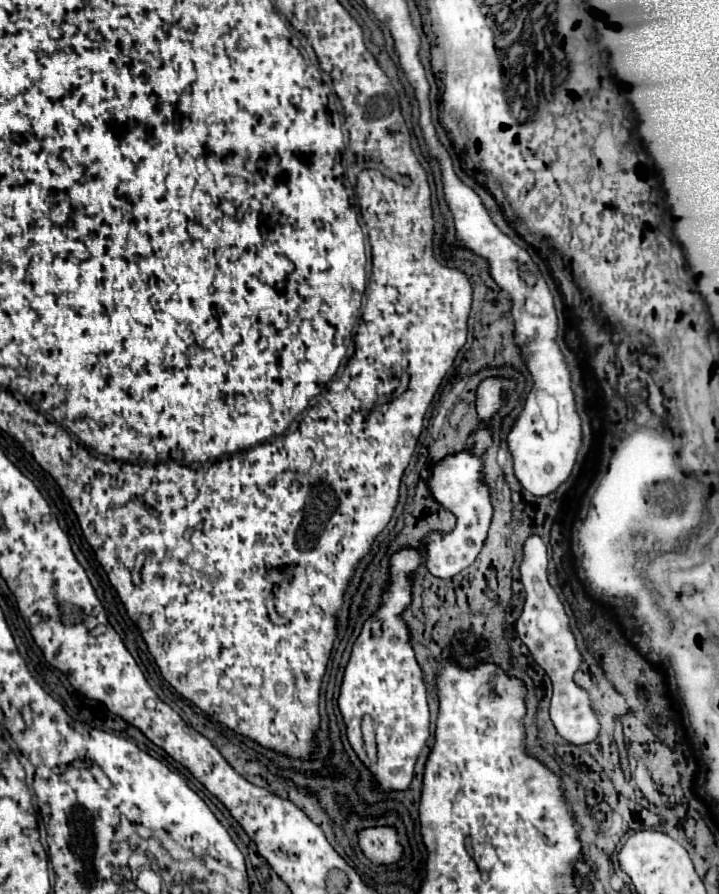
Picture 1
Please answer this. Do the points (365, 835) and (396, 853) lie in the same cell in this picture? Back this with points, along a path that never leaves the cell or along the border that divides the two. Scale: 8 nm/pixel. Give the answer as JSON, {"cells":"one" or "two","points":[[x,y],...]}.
{"cells":"one","points":[[390,839]]}

